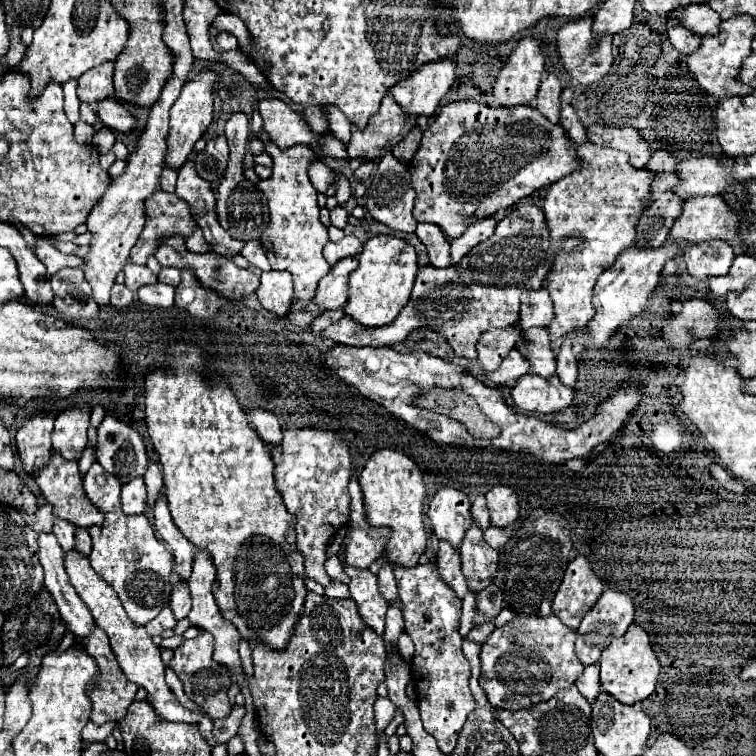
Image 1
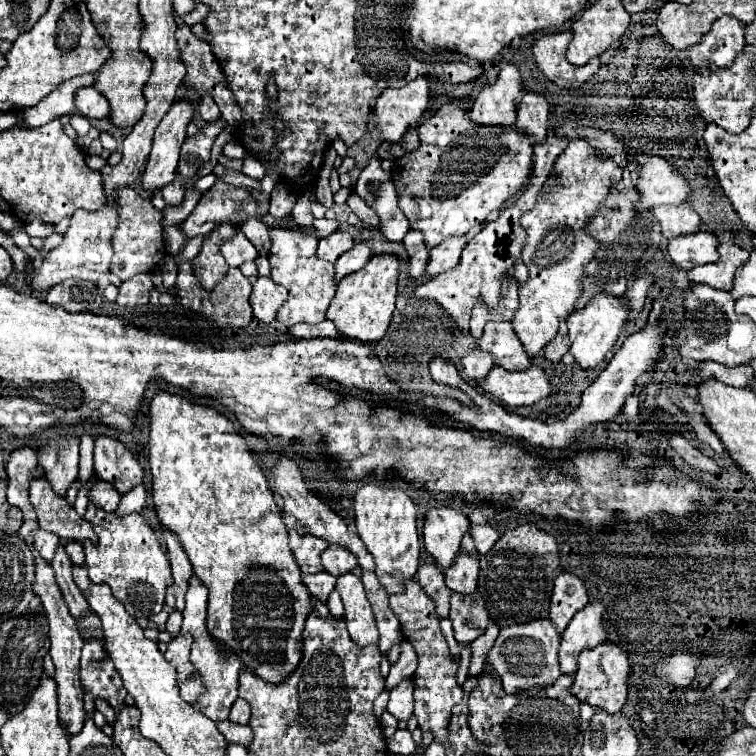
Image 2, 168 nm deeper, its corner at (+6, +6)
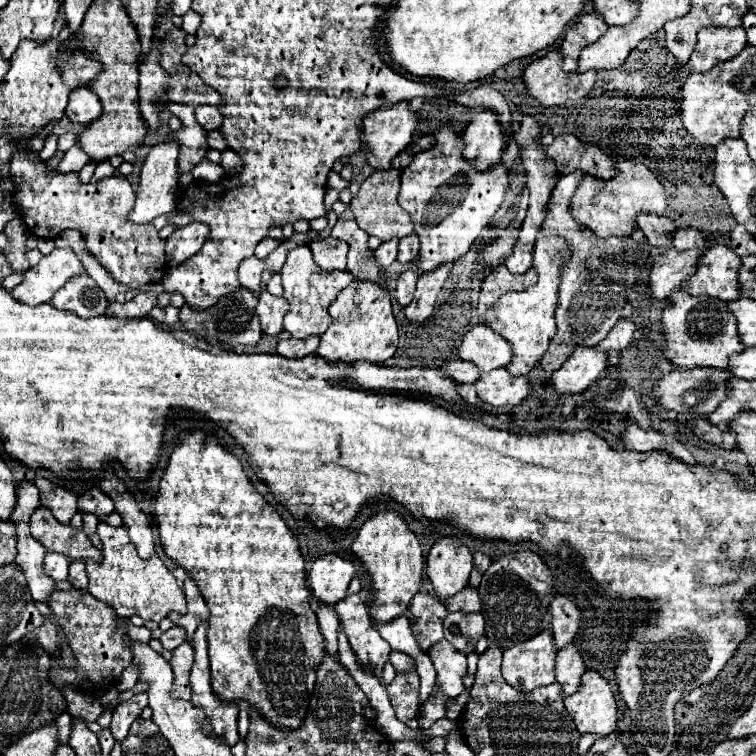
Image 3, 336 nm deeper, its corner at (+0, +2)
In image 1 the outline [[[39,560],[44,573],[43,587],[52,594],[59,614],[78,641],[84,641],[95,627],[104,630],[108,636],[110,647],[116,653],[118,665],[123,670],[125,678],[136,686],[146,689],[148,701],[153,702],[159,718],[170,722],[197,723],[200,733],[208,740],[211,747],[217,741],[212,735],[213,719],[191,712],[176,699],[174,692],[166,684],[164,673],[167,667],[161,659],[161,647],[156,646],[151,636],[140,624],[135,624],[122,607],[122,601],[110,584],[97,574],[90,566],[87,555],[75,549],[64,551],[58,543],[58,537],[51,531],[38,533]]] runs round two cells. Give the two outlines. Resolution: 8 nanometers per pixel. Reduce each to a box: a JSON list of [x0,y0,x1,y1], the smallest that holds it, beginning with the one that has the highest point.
[[38,531,97,641],[64,549,217,747]]

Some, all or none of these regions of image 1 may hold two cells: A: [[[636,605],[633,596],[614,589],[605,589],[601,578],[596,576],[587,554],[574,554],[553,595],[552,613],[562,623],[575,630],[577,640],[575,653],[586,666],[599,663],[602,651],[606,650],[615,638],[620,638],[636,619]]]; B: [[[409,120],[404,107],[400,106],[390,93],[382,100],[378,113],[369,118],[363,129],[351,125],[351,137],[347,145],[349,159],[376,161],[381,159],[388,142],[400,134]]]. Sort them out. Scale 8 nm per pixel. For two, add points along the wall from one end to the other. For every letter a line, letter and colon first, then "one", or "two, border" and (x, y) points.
A: two, border (605, 589), (581, 618), (575, 630)
B: one

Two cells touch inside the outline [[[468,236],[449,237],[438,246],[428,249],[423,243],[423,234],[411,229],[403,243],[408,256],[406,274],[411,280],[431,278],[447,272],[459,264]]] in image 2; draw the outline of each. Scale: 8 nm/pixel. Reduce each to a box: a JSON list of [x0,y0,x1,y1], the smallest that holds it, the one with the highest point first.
[[403,229,429,280],[424,235,468,278]]

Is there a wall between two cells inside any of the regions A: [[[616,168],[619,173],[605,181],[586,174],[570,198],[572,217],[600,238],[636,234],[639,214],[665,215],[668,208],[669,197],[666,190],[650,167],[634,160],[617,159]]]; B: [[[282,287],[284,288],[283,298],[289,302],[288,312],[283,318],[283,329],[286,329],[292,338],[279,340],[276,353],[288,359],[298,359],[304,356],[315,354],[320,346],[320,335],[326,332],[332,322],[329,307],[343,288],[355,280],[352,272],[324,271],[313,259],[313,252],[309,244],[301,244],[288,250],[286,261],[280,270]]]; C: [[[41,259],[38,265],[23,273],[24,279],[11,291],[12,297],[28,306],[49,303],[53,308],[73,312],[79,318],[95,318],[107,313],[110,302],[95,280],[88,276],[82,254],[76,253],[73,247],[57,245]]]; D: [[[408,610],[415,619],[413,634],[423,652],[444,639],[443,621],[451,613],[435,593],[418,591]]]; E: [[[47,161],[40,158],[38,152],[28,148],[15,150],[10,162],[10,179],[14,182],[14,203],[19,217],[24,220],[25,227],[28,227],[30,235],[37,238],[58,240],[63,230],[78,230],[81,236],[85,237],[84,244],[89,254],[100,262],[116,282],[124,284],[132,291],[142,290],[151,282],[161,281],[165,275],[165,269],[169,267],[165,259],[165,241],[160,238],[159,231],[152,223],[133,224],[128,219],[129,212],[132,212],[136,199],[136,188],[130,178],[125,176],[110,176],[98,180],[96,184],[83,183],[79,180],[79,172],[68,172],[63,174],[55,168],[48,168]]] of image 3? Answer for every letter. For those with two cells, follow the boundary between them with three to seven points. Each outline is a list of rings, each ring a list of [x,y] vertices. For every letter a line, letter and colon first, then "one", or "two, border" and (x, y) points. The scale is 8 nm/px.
A: one
B: two, border (319, 335), (312, 334), (307, 338), (292, 337)
C: two, border (86, 273), (80, 273), (68, 279), (53, 294), (49, 303)
D: one
E: one

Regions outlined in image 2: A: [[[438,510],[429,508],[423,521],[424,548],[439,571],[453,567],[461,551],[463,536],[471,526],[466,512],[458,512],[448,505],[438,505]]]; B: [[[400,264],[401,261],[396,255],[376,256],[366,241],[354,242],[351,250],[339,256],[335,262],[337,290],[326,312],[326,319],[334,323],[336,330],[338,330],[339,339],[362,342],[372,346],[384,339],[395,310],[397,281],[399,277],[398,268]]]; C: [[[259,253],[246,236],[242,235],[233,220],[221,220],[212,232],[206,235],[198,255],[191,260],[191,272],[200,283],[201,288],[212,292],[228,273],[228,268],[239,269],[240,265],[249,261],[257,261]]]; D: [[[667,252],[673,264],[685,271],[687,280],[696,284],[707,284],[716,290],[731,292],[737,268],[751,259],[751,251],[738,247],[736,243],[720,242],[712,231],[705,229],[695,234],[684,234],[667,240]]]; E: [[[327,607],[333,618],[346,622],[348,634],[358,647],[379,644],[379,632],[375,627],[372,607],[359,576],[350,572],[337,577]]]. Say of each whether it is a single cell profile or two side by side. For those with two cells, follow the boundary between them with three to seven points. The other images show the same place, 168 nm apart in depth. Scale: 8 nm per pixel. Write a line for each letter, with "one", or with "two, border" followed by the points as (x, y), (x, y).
A: one
B: two, border (374, 254), (363, 267), (344, 275), (337, 281)
C: two, border (239, 231), (220, 247), (221, 256), (228, 267)
D: two, border (719, 241), (716, 247), (718, 259), (715, 262), (697, 265), (685, 271)
E: two, border (335, 588), (341, 599), (343, 618)

